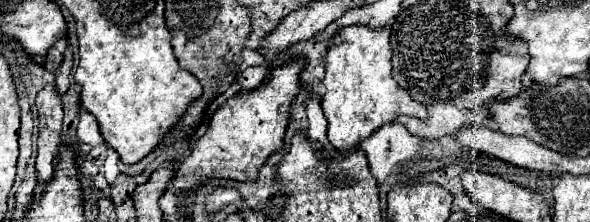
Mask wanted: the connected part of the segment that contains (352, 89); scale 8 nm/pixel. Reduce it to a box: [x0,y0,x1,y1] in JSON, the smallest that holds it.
[322,24,428,152]

